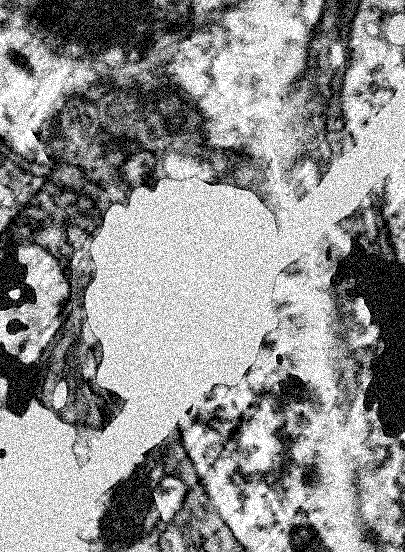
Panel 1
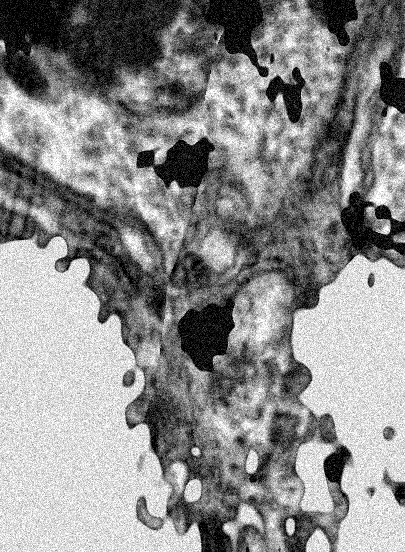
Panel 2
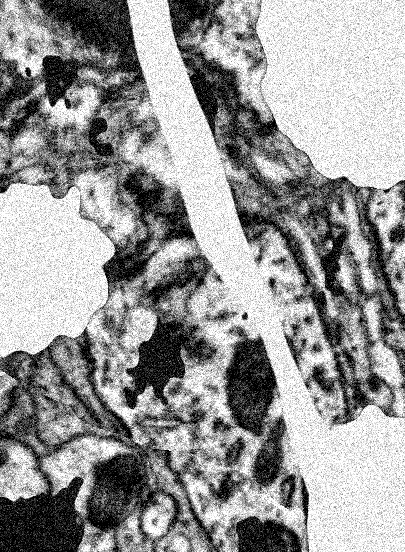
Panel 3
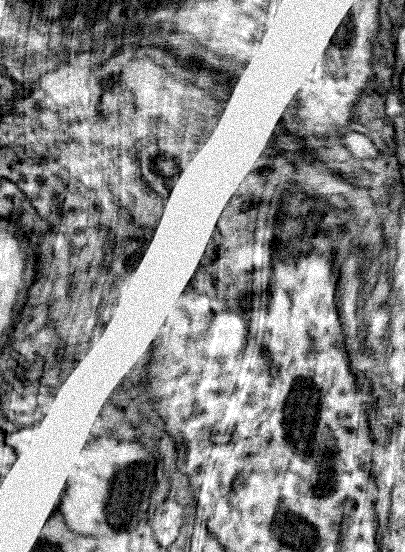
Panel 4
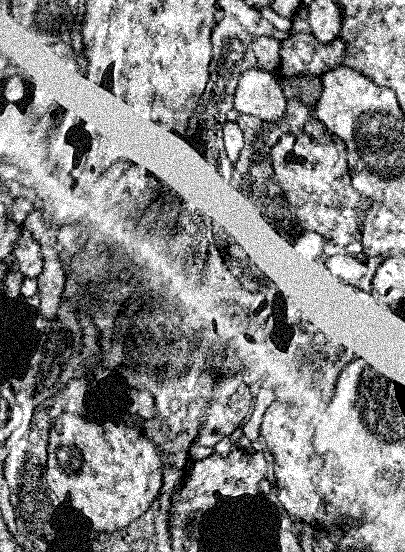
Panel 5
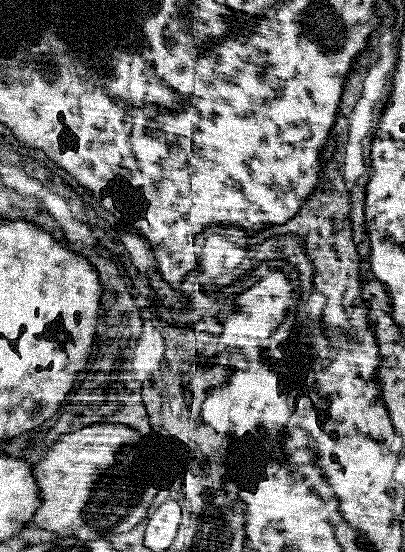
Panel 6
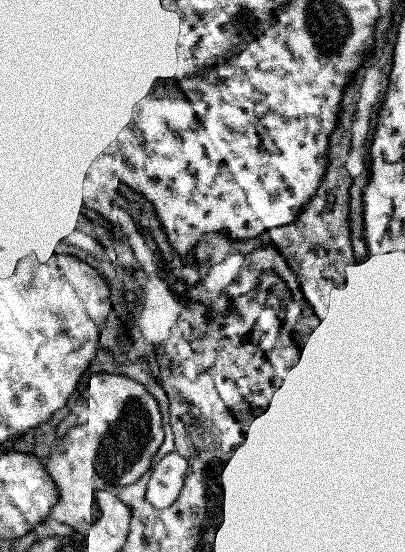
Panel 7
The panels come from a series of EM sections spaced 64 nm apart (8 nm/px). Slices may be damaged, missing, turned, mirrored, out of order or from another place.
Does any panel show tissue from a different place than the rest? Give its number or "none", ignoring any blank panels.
5

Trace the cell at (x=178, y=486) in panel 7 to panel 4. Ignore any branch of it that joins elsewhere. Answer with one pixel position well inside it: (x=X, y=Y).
(x=167, y=522)

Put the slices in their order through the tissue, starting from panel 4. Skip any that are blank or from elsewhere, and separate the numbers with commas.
4, 3, 1, 2, 6, 7

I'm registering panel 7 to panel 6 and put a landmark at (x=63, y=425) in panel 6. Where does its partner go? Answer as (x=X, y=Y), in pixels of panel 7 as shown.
(x=67, y=419)

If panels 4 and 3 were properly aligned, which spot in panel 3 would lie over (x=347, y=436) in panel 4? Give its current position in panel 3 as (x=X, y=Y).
(x=326, y=394)

